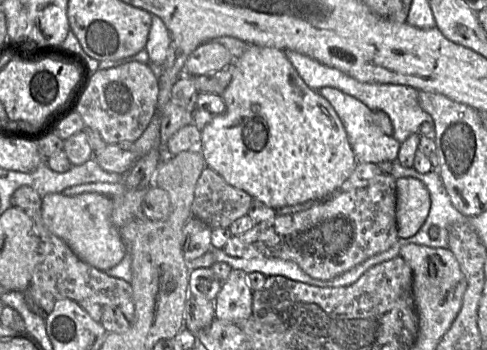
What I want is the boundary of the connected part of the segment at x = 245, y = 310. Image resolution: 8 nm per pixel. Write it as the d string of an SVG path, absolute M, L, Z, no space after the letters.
M232 269L214 301L215 317L239 324L252 316L252 303L253 291L249 287L248 274Z

